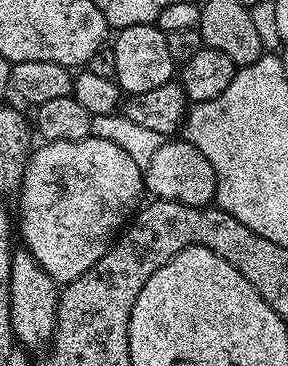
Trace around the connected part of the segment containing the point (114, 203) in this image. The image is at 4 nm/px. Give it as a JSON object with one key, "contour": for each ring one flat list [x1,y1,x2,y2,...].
{"contour":[[80,139,79,141,48,141,40,144,42,147,32,152,29,156,29,164,25,166,25,178,22,179,19,188,19,196,21,195,21,227,19,223,19,239,23,242,24,250,31,253,31,257,35,257,35,261,39,261,39,265,47,272,49,276,58,285,64,285,75,281,75,277,83,277,83,273,87,273,87,269,91,269,91,265,95,265,113,246,119,232,128,224,131,216,138,210,139,202,137,198,143,195,143,168,135,161,131,161,131,157,127,157,127,153,123,153,123,149,119,149,119,145,115,145,115,141,103,141,102,139]]}

